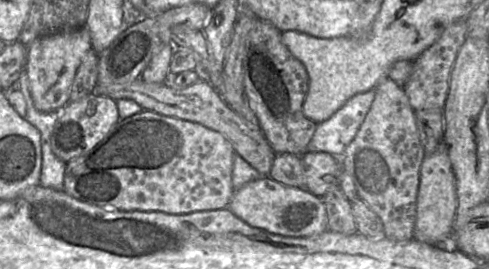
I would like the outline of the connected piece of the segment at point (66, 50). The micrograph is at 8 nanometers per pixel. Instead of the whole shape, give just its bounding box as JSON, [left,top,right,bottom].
[25,27,93,111]

